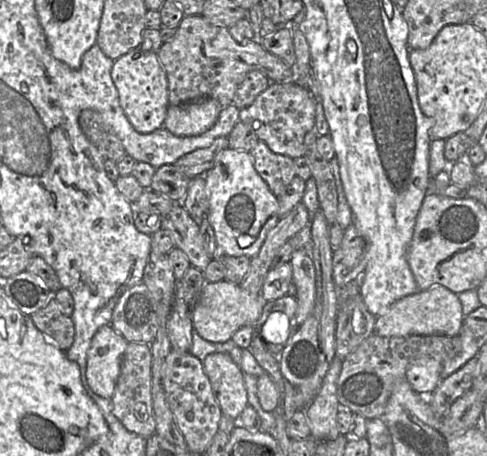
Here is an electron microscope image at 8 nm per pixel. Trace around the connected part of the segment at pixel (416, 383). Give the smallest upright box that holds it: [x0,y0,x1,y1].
[406,357,441,396]

